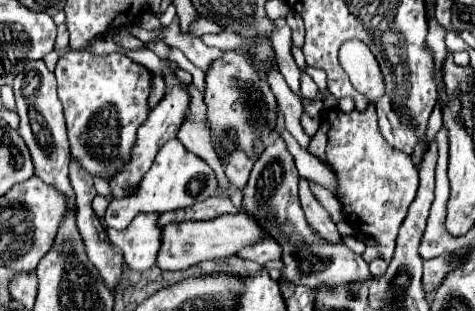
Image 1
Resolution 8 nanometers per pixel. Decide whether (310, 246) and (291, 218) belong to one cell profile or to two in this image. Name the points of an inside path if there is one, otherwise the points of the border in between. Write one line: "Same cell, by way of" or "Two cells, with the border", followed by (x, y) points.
Same cell, by way of (295, 235)

